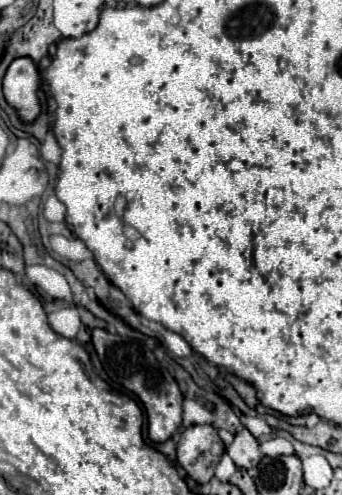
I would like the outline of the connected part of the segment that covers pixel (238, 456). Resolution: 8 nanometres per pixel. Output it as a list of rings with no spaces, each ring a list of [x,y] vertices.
[[[240,426],[240,430],[236,432],[234,442],[228,446],[226,452],[238,468],[254,468],[262,460],[262,454],[258,450],[258,442],[248,432],[246,426]]]

